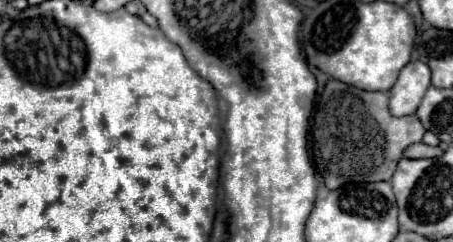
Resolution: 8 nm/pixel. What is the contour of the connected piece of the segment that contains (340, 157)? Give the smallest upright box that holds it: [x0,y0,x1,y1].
[311,79,425,189]

